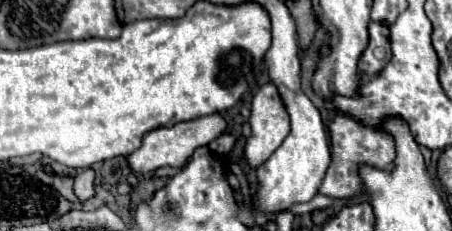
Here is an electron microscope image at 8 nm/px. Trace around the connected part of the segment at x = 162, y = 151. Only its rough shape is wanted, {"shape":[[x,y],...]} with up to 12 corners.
{"shape":[[222,115],[160,127],[128,157],[134,173],[184,167],[226,131]]}

